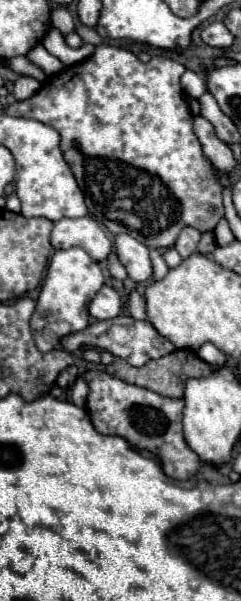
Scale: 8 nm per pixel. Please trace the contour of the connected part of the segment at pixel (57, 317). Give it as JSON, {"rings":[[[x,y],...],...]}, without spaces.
{"rings":[[[81,247],[55,251],[55,255],[51,257],[39,299],[37,299],[37,309],[35,309],[37,317],[31,317],[31,331],[39,351],[55,349],[55,345],[59,343],[63,335],[77,333],[89,325],[87,307],[89,307],[89,301],[95,297],[97,289],[103,287],[103,283],[105,279],[103,279],[99,263],[93,261]]]}

